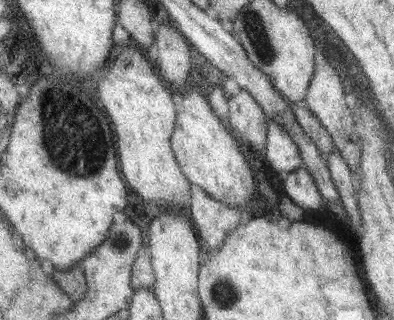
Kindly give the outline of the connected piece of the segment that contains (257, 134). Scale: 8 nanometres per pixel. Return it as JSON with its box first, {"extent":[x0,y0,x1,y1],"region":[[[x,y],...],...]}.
{"extent":[229,89,269,149],"region":[[[249,89],[229,99],[229,127],[247,141],[251,149],[265,149],[267,141],[267,123],[269,119],[263,113],[263,107],[249,95]]]}

